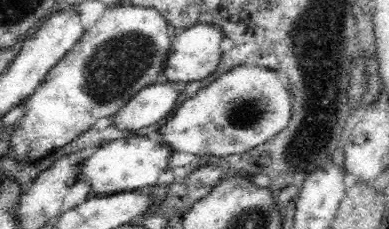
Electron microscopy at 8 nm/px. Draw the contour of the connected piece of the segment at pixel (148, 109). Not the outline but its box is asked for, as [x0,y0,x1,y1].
[112,81,181,131]

